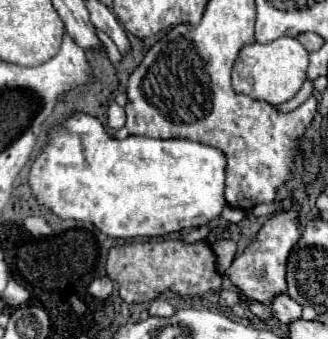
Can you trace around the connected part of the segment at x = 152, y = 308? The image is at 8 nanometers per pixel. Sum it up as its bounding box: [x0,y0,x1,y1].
[149,298,175,318]

